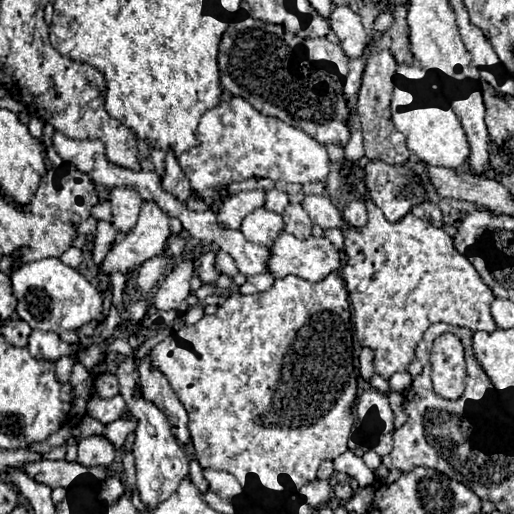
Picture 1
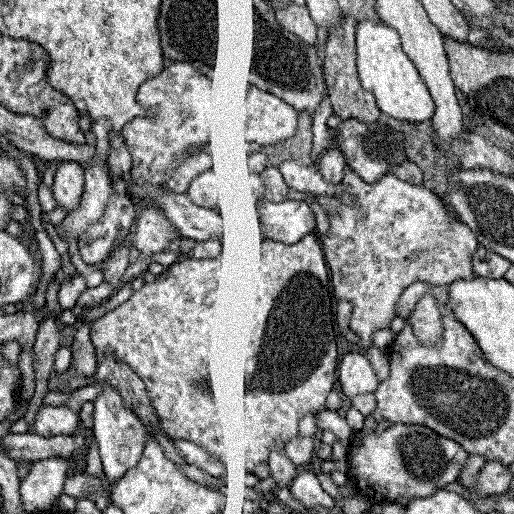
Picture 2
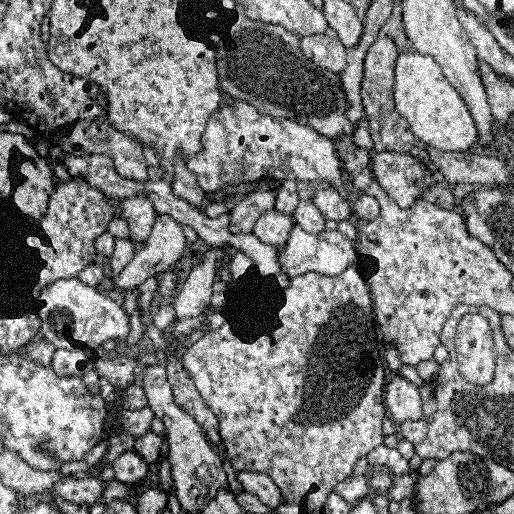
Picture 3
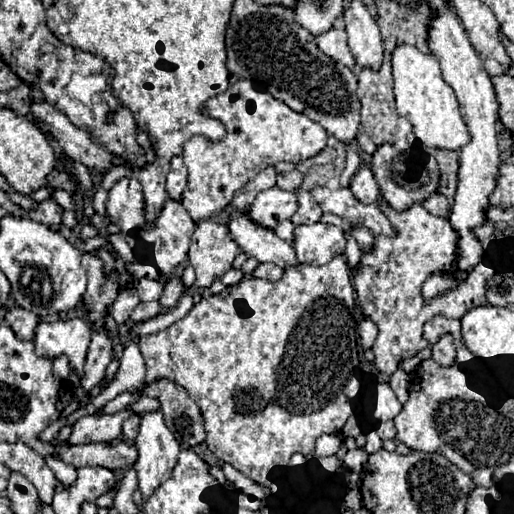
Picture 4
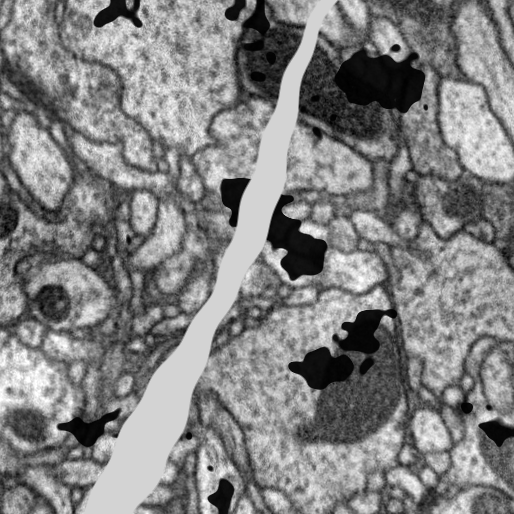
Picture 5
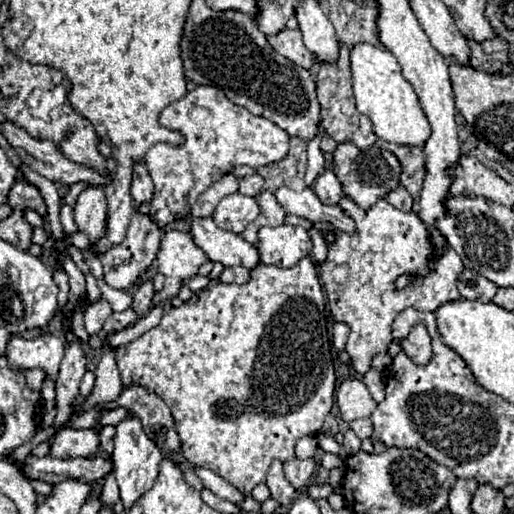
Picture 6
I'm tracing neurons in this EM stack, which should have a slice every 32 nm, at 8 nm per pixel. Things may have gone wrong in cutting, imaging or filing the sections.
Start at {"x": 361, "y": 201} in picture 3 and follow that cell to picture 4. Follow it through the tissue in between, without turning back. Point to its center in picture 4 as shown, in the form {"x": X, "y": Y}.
{"x": 364, "y": 186}

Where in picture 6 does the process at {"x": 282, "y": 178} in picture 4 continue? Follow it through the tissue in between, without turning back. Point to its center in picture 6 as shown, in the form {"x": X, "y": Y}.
{"x": 249, "y": 186}

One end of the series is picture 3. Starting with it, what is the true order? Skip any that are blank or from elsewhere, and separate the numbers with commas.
3, 1, 5, 2, 6, 4

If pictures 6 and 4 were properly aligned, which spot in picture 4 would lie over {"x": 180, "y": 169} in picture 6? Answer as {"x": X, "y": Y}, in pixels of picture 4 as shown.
{"x": 217, "y": 162}

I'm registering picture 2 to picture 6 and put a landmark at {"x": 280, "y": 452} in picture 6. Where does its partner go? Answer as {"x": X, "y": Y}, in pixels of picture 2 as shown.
{"x": 282, "y": 428}

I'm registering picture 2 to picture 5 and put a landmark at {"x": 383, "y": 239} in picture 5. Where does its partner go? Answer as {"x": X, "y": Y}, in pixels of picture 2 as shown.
{"x": 308, "y": 187}

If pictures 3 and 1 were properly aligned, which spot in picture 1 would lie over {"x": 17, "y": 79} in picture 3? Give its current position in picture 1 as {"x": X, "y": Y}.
{"x": 17, "y": 57}

